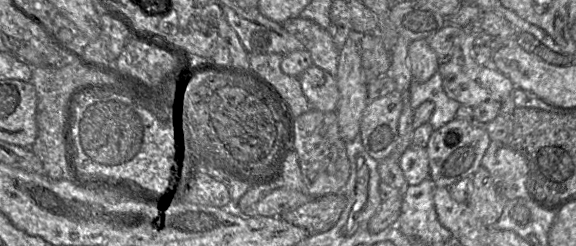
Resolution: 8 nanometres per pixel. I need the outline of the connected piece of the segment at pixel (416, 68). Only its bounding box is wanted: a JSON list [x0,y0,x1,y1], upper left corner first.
[407,39,439,83]

